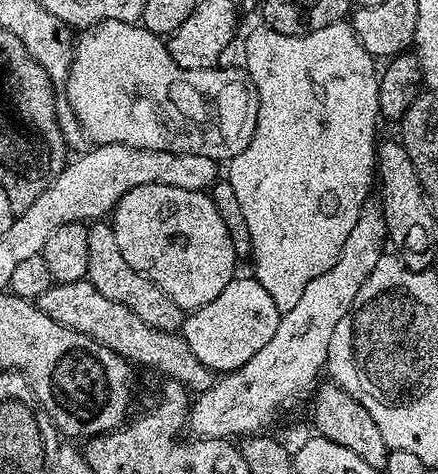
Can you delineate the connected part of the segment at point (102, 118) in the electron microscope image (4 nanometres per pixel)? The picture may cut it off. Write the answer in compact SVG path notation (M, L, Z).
M108 20L107 22L98 23L97 26L83 29L79 34L82 35L79 38L77 35L76 41L73 43L73 58L69 74L64 81L64 88L66 88L66 98L70 101L71 108L74 109L74 118L82 125L83 132L91 138L91 143L105 144L115 142L116 144L124 144L136 149L156 149L172 153L198 153L215 160L232 159L244 148L248 148L248 144L252 140L254 129L256 128L258 103L252 89L252 83L245 69L222 70L223 68L215 68L212 70L185 70L184 68L180 68L180 64L176 64L176 60L172 60L169 45L159 35L152 33L151 30L147 30L145 26L133 22Z

